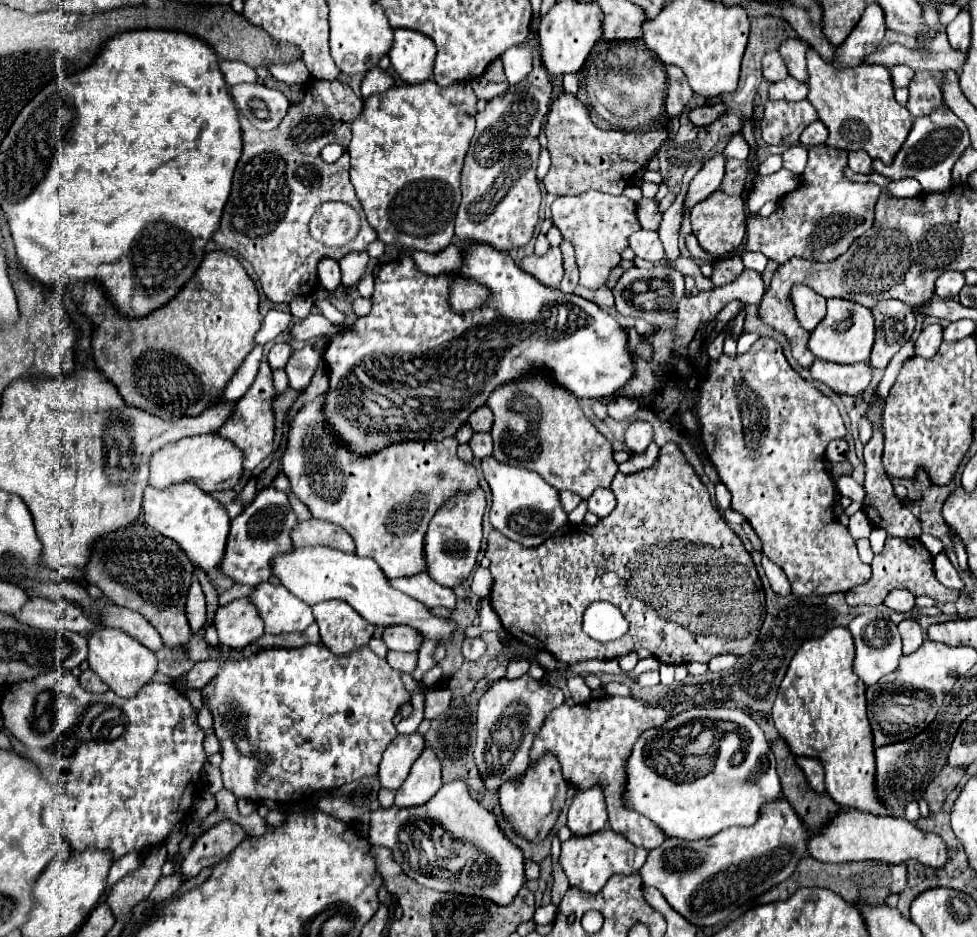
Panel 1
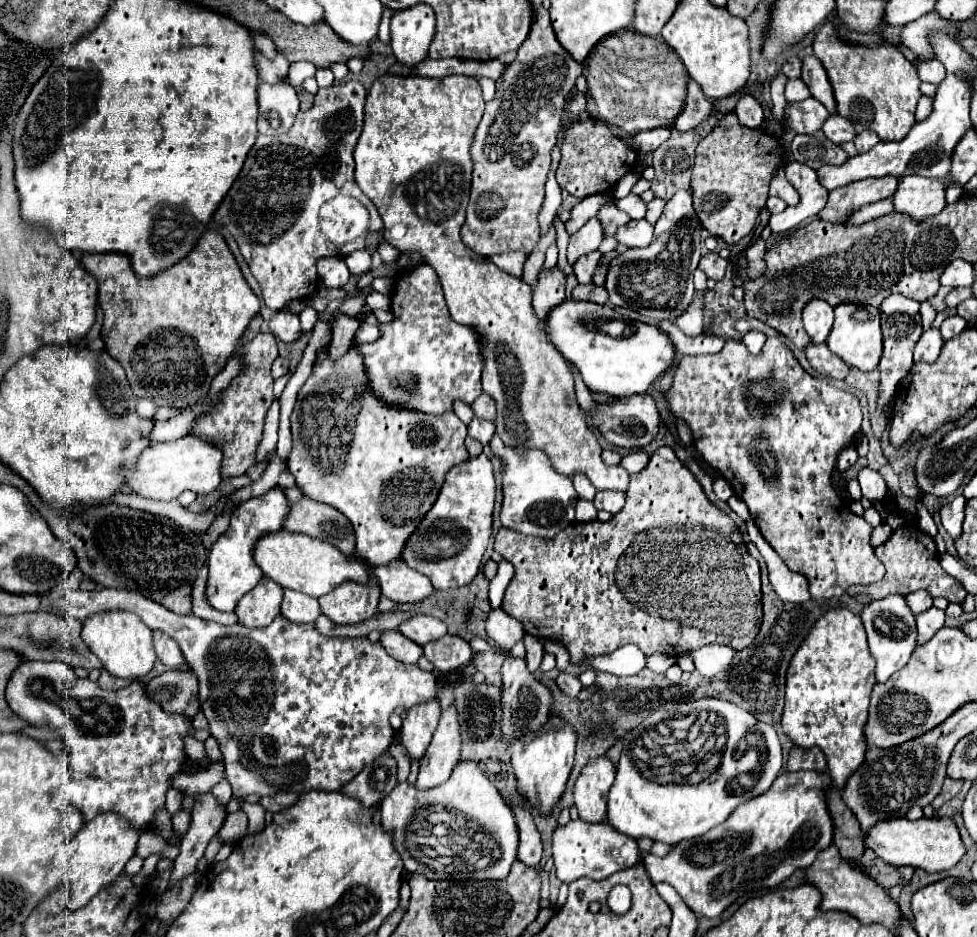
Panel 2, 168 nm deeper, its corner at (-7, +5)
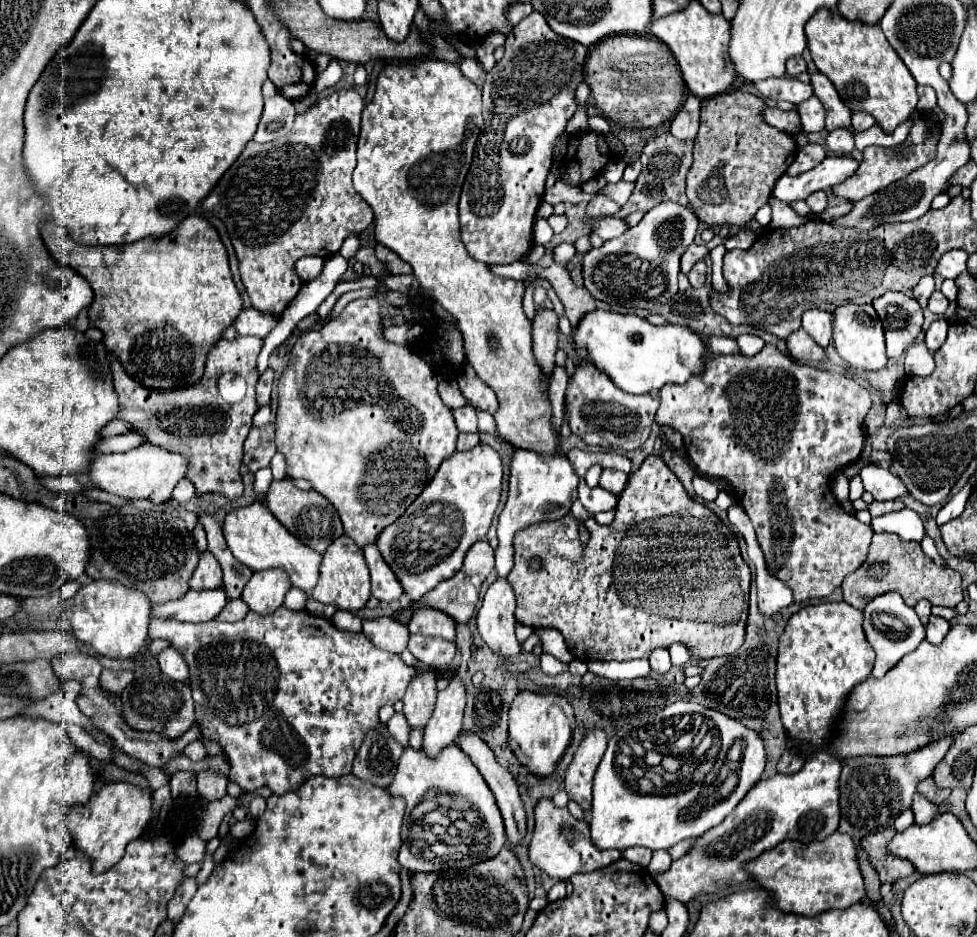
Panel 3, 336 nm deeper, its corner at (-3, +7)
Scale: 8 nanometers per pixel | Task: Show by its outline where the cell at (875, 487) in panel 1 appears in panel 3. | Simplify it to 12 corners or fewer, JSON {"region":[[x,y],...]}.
{"region":[[893,291],[873,307],[897,361],[921,333],[923,311]]}

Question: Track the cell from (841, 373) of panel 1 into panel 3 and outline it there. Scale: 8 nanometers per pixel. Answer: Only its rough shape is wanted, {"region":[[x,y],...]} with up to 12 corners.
{"region":[[803,329],[785,339],[793,359],[827,361],[827,353]]}

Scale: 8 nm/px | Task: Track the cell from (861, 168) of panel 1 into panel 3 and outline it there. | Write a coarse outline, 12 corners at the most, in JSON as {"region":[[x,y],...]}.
{"region":[[853,113],[853,129],[863,133],[875,125],[867,113]]}

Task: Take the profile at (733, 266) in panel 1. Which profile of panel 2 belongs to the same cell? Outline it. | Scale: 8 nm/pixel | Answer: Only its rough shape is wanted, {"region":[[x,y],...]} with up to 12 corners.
{"region":[[709,251],[701,257],[699,269],[709,279],[719,281],[727,263]]}

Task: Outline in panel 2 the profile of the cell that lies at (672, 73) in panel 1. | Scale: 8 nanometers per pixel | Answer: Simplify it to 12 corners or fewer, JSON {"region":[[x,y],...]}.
{"region":[[689,81],[675,129],[691,131],[711,115],[713,103]]}

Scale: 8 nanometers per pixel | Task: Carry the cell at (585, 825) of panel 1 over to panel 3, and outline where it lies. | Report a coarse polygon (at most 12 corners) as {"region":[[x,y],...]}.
{"region":[[603,731],[581,741],[567,773],[565,791],[591,811],[593,777],[607,749]]}

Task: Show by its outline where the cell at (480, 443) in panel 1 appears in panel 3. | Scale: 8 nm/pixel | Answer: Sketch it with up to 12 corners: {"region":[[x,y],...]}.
{"region":[[471,405],[453,411],[457,429],[477,433],[477,411]]}

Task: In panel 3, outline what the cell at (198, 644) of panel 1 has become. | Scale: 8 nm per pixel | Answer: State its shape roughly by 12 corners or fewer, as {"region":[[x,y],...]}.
{"region":[[307,611],[153,617],[245,793],[349,775],[419,675]]}

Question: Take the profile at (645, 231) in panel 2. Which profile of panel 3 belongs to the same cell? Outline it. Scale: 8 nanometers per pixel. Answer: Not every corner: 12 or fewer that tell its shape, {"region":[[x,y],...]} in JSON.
{"region":[[621,217],[595,221],[593,233],[615,239],[629,231]]}

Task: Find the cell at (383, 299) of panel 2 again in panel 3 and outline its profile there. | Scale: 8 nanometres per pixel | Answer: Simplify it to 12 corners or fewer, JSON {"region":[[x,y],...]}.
{"region":[[377,297],[281,373],[287,477],[377,543],[455,451]]}

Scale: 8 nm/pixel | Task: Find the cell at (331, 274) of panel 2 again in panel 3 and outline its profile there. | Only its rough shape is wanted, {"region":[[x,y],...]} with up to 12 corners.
{"region":[[303,257],[297,261],[301,281],[321,275],[323,257]]}

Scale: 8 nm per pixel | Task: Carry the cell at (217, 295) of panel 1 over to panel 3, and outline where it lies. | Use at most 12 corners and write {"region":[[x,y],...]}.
{"region":[[199,215],[171,237],[43,241],[149,391],[199,383],[243,309]]}

